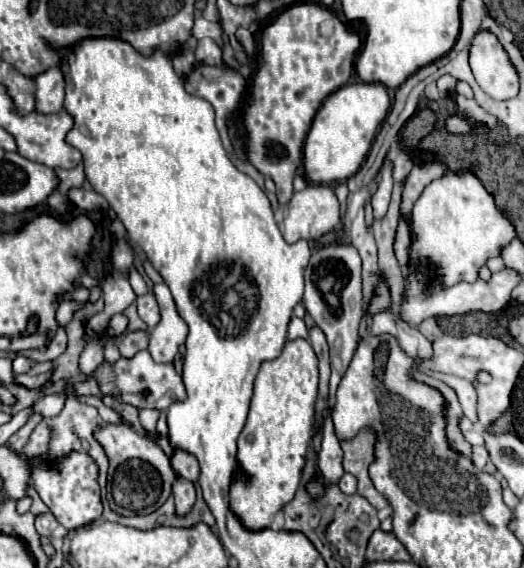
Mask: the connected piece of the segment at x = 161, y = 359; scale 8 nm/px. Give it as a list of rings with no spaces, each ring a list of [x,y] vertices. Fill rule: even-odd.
[[[155,283],[153,295],[161,307],[161,321],[151,331],[149,353],[157,363],[173,363],[179,345],[187,337],[187,325],[179,313],[175,313],[175,303],[165,283]]]

